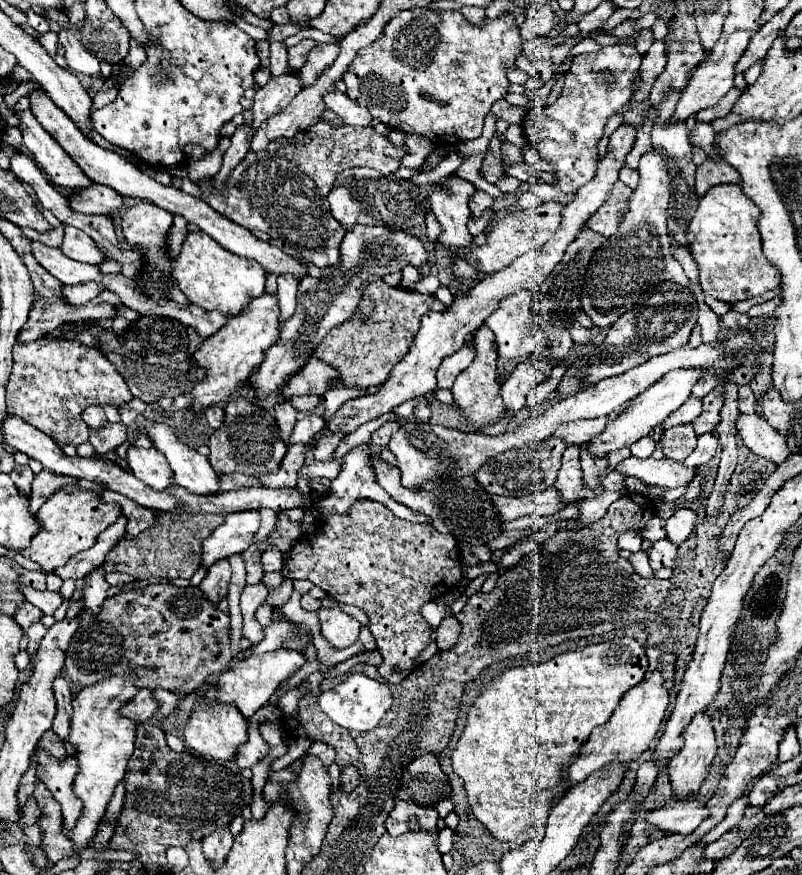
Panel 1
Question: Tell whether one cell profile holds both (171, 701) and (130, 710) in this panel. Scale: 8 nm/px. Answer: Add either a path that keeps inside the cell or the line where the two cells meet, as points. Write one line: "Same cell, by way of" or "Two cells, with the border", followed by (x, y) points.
Two cells, with the border (152, 690), (153, 696), (159, 701), (159, 709), (154, 715), (154, 720)

